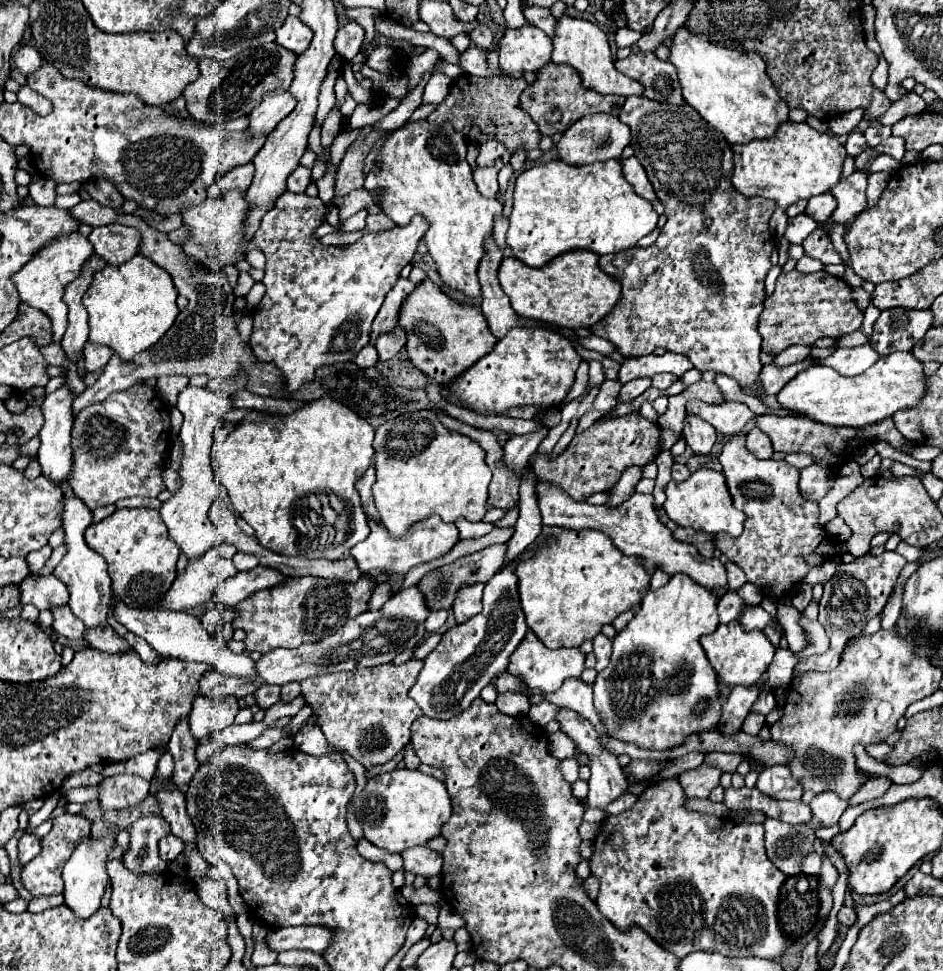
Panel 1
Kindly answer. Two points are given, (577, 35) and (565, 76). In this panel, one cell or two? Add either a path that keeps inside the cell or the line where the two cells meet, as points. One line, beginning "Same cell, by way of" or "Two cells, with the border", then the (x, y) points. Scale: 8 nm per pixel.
Two cells, with the border (551, 62), (574, 67), (587, 88), (595, 89), (604, 95), (627, 96)

